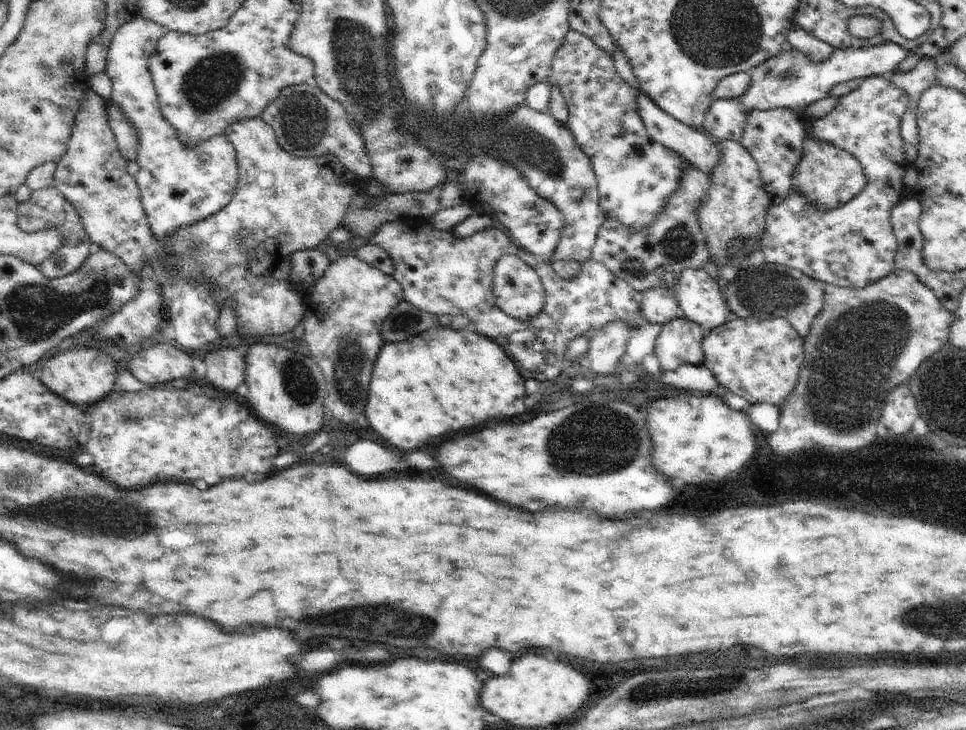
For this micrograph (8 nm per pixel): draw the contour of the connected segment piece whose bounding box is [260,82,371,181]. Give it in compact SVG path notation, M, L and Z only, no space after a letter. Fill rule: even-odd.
M306 82L284 88L260 116L271 130L278 148L296 157L320 158L334 154L338 161L358 176L360 181L371 176L370 158L363 138L352 128L344 106L327 96L315 83Z

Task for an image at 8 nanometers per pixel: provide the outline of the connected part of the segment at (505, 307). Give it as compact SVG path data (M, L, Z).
M502 251L496 261L492 294L494 294L498 308L520 322L534 320L538 316L538 312L544 308L545 288L541 283L540 276L511 251Z

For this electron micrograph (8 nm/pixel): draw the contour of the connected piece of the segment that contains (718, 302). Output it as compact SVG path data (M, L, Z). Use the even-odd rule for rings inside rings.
M703 268L682 270L678 284L672 289L684 312L683 317L710 330L726 324L731 310L718 283Z

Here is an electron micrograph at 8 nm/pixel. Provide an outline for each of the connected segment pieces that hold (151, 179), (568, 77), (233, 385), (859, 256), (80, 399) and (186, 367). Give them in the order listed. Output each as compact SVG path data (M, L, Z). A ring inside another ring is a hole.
M139 14L136 18L126 22L113 37L104 73L111 81L111 102L121 109L127 120L133 125L137 135L136 164L139 172L134 176L139 187L141 206L150 222L150 228L158 240L166 240L176 228L192 226L196 222L206 220L225 208L237 192L237 156L232 144L225 134L214 136L210 141L199 143L190 149L179 142L174 128L162 117L157 102L157 93L153 86L153 79L149 74L148 61L155 51L156 42L168 31L160 24L143 18Z
M572 28L552 59L550 74L548 74L546 82L558 86L566 100L568 120L565 124L574 134L576 144L582 148L582 152L592 162L596 182L598 182L596 186L598 186L600 210L606 214L607 219L618 220L632 232L652 226L654 220L657 220L658 216L662 214L670 196L680 188L684 161L678 152L674 152L670 148L666 148L664 144L650 138L638 112L636 98L640 94L640 90L632 88L628 82L624 82L620 78L615 67L615 60L610 58L608 52L602 52L591 38Z
M219 345L212 348L203 361L207 369L205 376L226 394L234 393L245 382L245 357L236 348Z
M870 76L846 96L840 97L838 106L826 114L824 118L808 119L805 128L812 136L822 142L828 142L840 150L850 152L858 162L865 175L867 184L854 198L836 208L836 210L818 210L812 202L808 202L800 192L792 190L792 194L778 206L770 205L766 215L766 232L759 242L765 254L766 263L780 264L804 272L806 276L821 283L838 287L861 289L894 272L894 258L898 254L898 240L890 222L890 212L894 212L902 194L903 177L908 165L903 154L901 138L901 121L904 117L909 97L904 90L891 84L887 77Z
M75 346L49 358L42 368L42 384L64 398L66 402L74 406L82 406L85 410L90 404L98 402L100 398L108 395L112 390L116 380L116 368L118 362L111 356L103 352L100 347L96 346Z
M159 339L155 346L143 347L138 356L130 356L128 368L140 382L147 384L176 383L182 376L194 379L195 375L190 354L175 342Z

